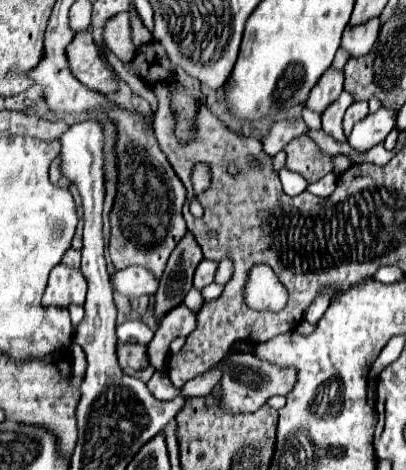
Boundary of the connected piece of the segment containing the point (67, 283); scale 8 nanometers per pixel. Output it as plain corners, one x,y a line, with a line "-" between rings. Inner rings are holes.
58,264
50,272
48,288
42,298
42,306
70,306
84,304
86,300
86,280
78,268
70,268
66,264

